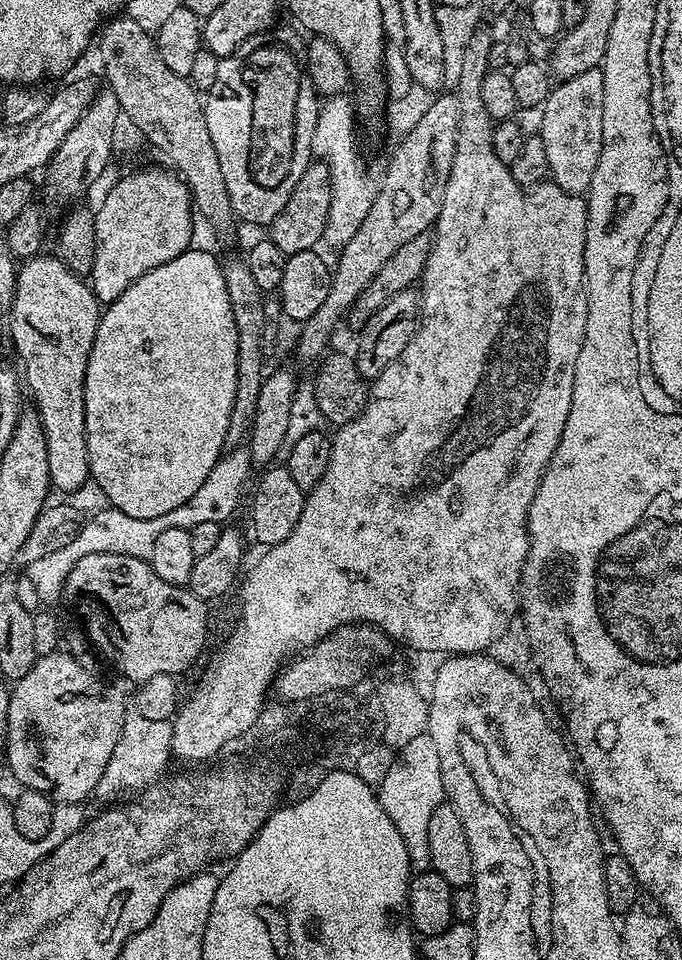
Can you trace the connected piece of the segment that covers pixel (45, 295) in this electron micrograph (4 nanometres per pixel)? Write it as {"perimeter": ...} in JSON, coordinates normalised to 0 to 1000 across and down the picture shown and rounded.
{"perimeter":[[[60,265],[28,276],[15,345],[21,367],[35,378],[32,392],[40,407],[43,404],[53,416],[50,424],[67,454],[67,481],[73,481],[73,502],[81,511],[111,513],[132,500],[123,395],[148,324],[133,299],[81,266]]]}

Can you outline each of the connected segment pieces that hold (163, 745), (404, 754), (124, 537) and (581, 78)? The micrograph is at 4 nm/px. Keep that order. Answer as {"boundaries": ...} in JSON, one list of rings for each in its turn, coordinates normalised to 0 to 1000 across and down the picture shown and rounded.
{"boundaries":[[[[198,740],[183,741],[179,765],[173,765],[173,777],[167,777],[167,785],[161,785],[161,794],[155,794],[150,810],[144,810],[139,832],[164,835],[169,834],[164,833],[169,829],[176,829],[180,825],[204,826],[248,803],[246,792],[252,791],[252,750],[227,751]]],[[[626,765],[610,768],[589,777],[576,792],[576,796],[565,804],[554,818],[554,828],[560,844],[578,856],[584,869],[589,869],[589,877],[595,877],[595,890],[601,894],[606,909],[625,908],[633,903],[630,898],[630,852],[642,840],[652,836],[654,826],[648,815],[648,798],[642,794],[642,780],[636,778],[636,769]]],[[[353,465],[330,470],[323,480],[308,490],[302,502],[290,506],[284,519],[279,519],[261,531],[249,531],[249,535],[238,535],[238,540],[191,540],[191,535],[179,535],[179,531],[158,527],[154,533],[147,533],[135,543],[132,541],[117,551],[109,565],[98,567],[91,573],[63,578],[51,582],[38,592],[38,603],[50,606],[50,615],[56,615],[60,626],[89,624],[94,621],[94,607],[103,602],[103,594],[126,581],[126,577],[191,577],[204,583],[216,583],[226,565],[242,552],[257,550],[279,551],[292,548],[295,544],[320,544],[327,547],[346,533],[352,525],[352,511],[364,500],[364,495],[372,489],[372,480],[364,473],[362,466]]],[[[884,70],[867,71],[853,77],[848,77],[834,83],[820,84],[805,96],[801,106],[795,110],[792,121],[792,133],[789,133],[789,141],[795,144],[795,149],[801,151],[801,169],[804,170],[804,178],[808,186],[823,196],[830,198],[839,204],[855,205],[861,201],[865,190],[871,185],[871,177],[877,177],[877,165],[883,165],[883,98],[886,97],[886,73]]]]}

